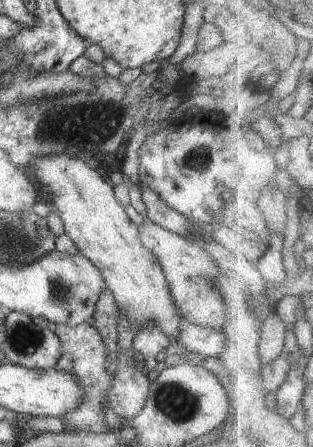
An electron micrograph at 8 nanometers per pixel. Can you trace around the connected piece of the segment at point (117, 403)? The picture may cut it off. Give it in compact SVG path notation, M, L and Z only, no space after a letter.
M126 356L119 361L107 398L109 408L112 408L118 416L130 420L143 409L151 382L145 374L128 366Z

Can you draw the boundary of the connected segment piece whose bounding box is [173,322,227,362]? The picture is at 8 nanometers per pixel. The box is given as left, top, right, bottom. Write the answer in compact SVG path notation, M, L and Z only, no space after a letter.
M184 322L180 336L174 338L173 342L179 344L184 353L198 352L203 357L214 359L215 362L227 346L226 336L221 330L212 330L188 322Z

